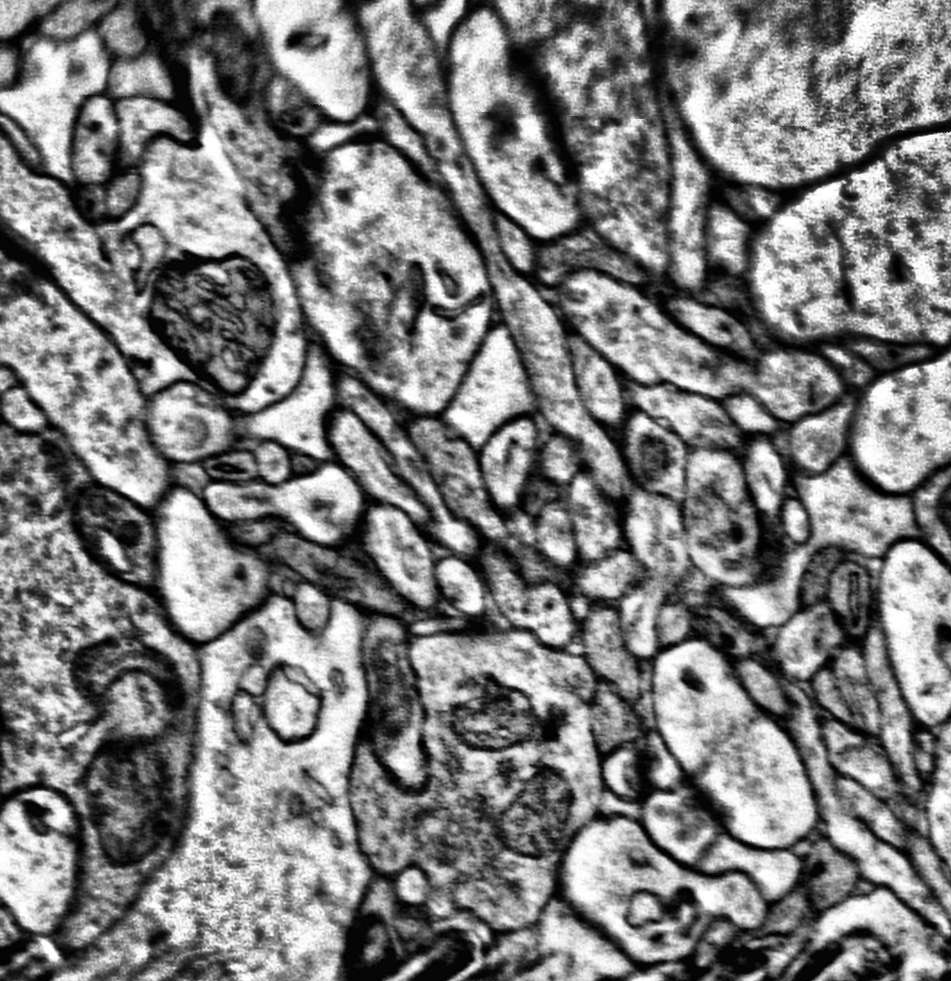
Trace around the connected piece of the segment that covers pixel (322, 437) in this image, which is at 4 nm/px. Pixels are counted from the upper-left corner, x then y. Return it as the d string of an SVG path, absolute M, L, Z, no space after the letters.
M309 359L304 368L304 376L296 387L296 393L291 398L278 402L273 408L259 413L260 417L264 419L264 424L260 426L259 439L261 441L273 440L283 444L293 453L301 452L302 455L309 456L312 460L320 460L316 462L331 461L334 453L330 443L328 423L333 415L332 403L335 405L337 400L336 384L334 376L332 380L331 370L324 368L324 364L320 360Z

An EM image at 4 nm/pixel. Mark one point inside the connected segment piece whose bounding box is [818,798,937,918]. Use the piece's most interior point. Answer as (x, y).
(878, 861)

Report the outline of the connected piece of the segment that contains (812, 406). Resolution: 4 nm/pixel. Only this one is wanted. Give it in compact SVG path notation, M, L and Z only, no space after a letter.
M772 352L764 357L756 368L756 376L748 380L747 391L781 425L797 424L802 418L810 418L819 412L830 410L845 399L846 381L840 371L812 352Z

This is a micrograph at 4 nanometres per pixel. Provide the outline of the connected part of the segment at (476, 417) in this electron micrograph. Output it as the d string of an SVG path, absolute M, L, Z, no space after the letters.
M511 334L496 335L489 335L484 341L468 370L460 393L454 397L446 413L448 427L455 430L462 439L468 440L477 450L483 449L486 441L509 420L523 417L534 408L534 393L516 337Z

